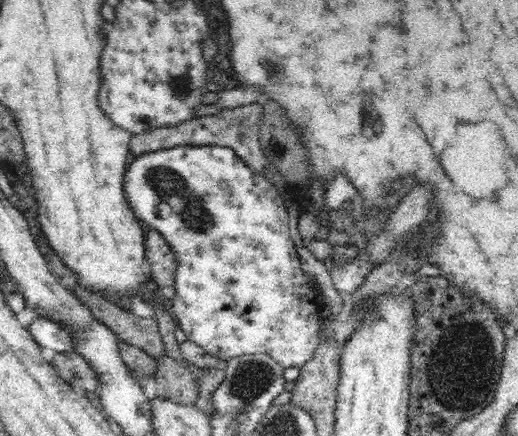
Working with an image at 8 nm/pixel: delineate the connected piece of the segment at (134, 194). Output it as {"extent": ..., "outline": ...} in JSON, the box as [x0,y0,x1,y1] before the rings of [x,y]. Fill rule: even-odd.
{"extent":[124,146,320,366],"outline":[[[174,146],[168,150],[158,150],[154,154],[144,154],[136,160],[130,160],[128,170],[124,174],[124,192],[128,196],[128,204],[134,210],[134,216],[144,222],[146,226],[158,230],[170,244],[170,248],[176,252],[178,268],[176,268],[176,294],[174,294],[174,314],[178,316],[178,326],[184,330],[186,338],[196,342],[204,348],[210,356],[216,356],[218,360],[230,362],[232,358],[240,358],[246,354],[268,354],[274,358],[280,366],[304,366],[308,360],[312,360],[316,348],[320,346],[320,294],[314,292],[314,284],[310,284],[310,276],[304,274],[298,248],[290,238],[290,214],[286,208],[284,198],[280,196],[280,190],[276,184],[266,180],[262,174],[252,174],[248,164],[240,160],[228,146]]]}

